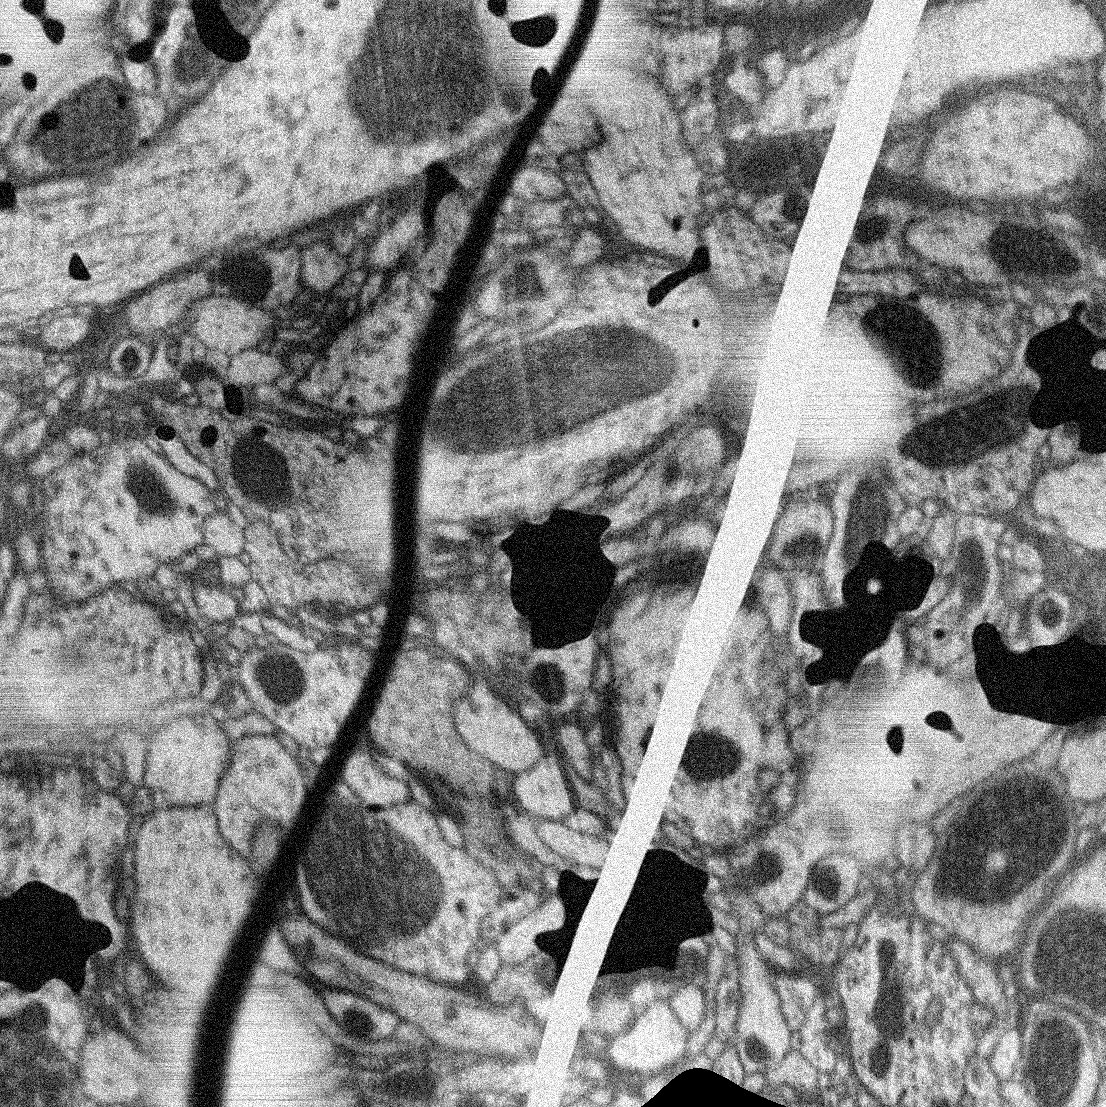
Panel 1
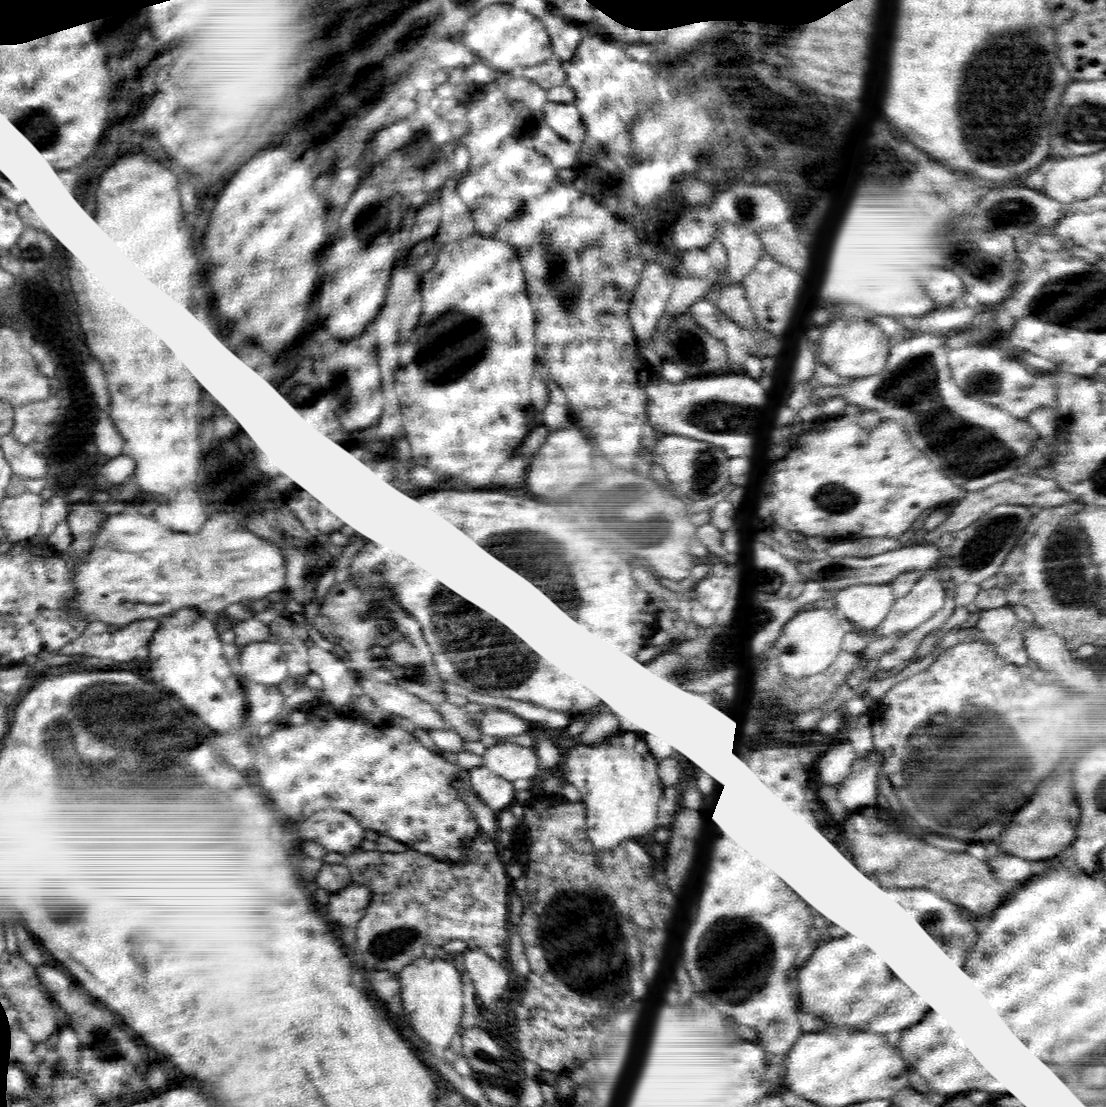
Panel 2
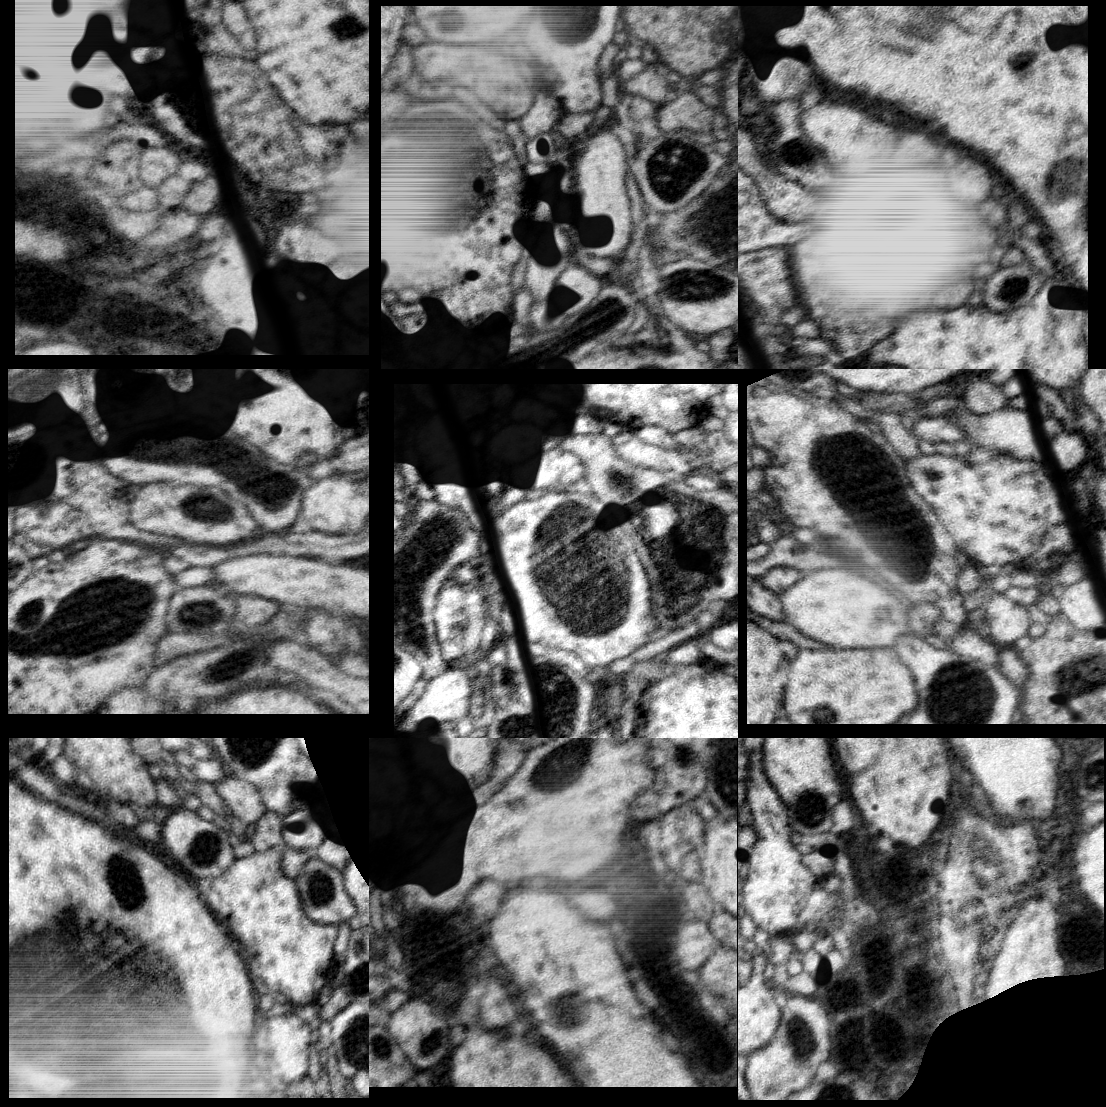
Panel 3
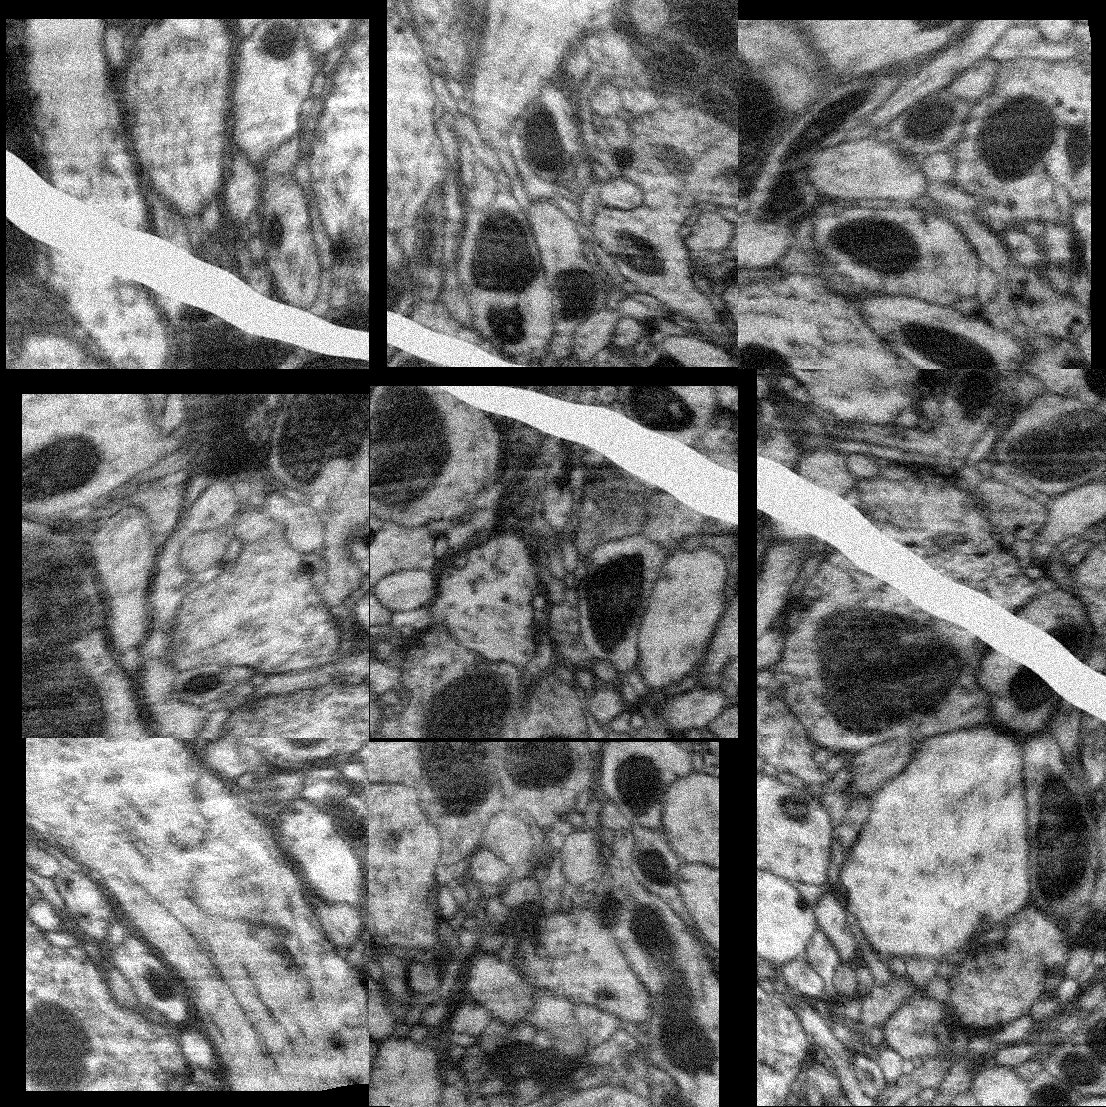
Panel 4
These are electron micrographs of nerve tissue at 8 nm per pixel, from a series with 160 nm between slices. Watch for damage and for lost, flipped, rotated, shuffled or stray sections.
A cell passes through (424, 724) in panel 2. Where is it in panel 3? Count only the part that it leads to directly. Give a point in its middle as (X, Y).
(635, 453)

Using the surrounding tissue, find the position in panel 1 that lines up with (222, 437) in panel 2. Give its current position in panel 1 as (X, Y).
(776, 165)

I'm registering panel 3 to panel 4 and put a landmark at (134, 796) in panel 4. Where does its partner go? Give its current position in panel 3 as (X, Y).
(1037, 77)

